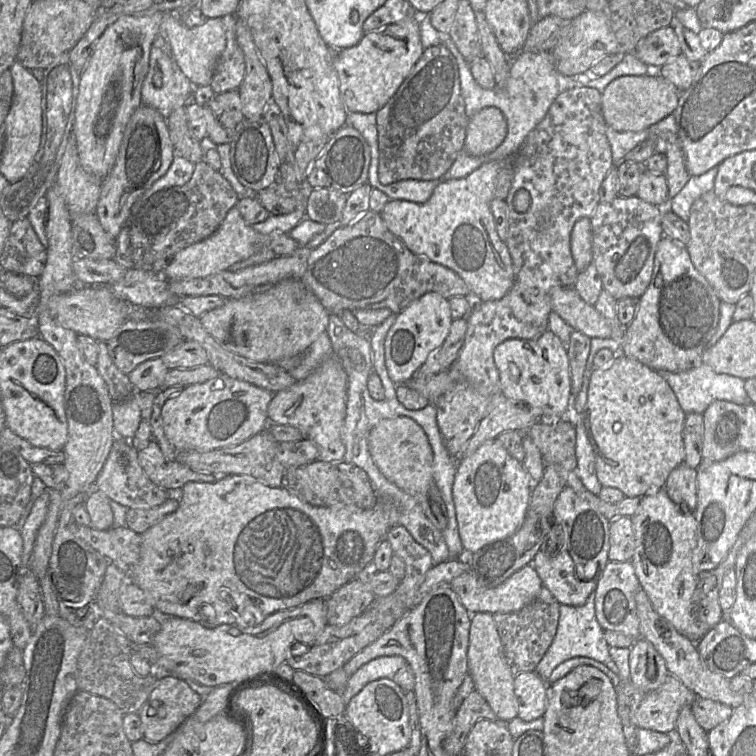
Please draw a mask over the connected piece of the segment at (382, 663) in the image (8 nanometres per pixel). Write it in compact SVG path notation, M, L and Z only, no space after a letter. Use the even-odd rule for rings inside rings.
M382 656L361 666L349 677L346 688L341 693L345 706L368 683L381 678L393 679L396 672L406 664L402 656Z

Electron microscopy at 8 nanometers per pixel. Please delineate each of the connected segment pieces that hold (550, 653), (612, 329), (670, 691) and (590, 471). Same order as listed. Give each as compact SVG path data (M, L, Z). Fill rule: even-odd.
M595 590L582 606L570 606L560 604L559 620L555 637L543 658L536 666L534 672L547 681L552 671L562 662L574 657L588 657L606 665L616 675L618 668L609 654L609 645L604 638L604 630L601 628L595 614Z
M555 287L550 293L552 311L559 316L573 329L580 331L589 338L618 338L620 339L624 327L616 321L610 321L603 317L595 306L587 304L573 287Z
M668 674L665 681L658 688L649 692L639 690L630 680L619 681L616 694L619 693L628 698L631 718L638 728L664 733L676 732L676 722L680 710L685 706L691 706L696 698L696 695L672 674Z
M574 417L574 424L576 430L577 475L588 491L594 495L599 495L602 486L596 475L595 458L591 443L579 417Z

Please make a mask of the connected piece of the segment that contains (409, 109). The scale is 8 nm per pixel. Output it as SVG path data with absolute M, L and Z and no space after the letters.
M440 43L424 49L393 97L376 112L380 182L441 178L464 149L468 121L455 58Z

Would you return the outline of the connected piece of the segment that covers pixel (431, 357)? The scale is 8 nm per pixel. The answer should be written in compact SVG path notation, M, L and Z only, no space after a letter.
M467 317L452 320L444 342L429 353L426 361L416 371L415 377L431 376L449 369L464 344L466 330Z

